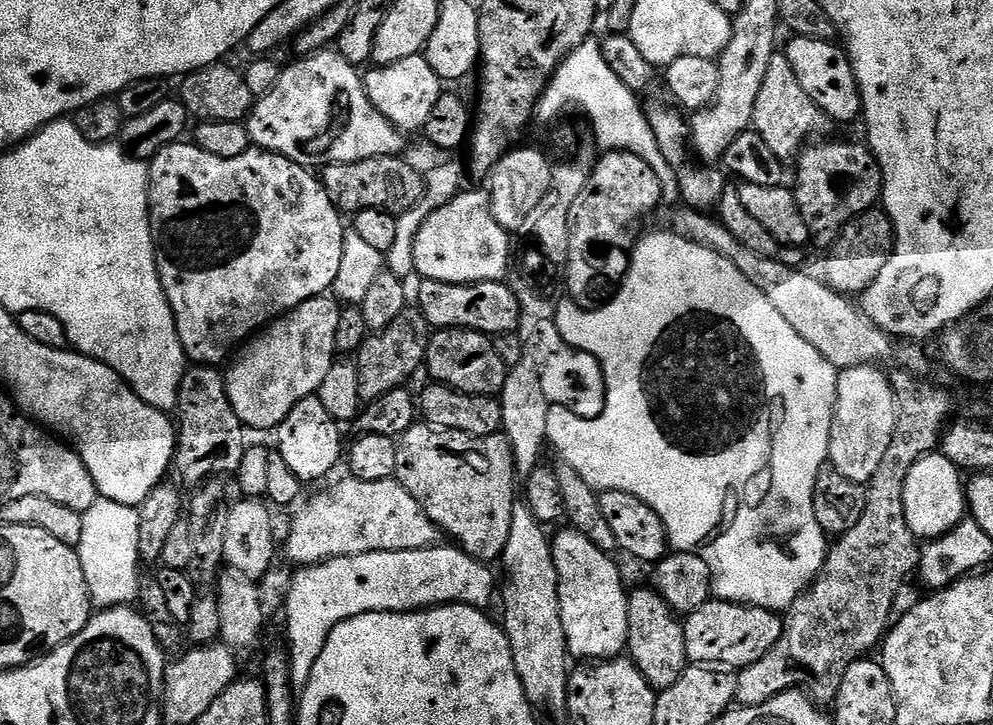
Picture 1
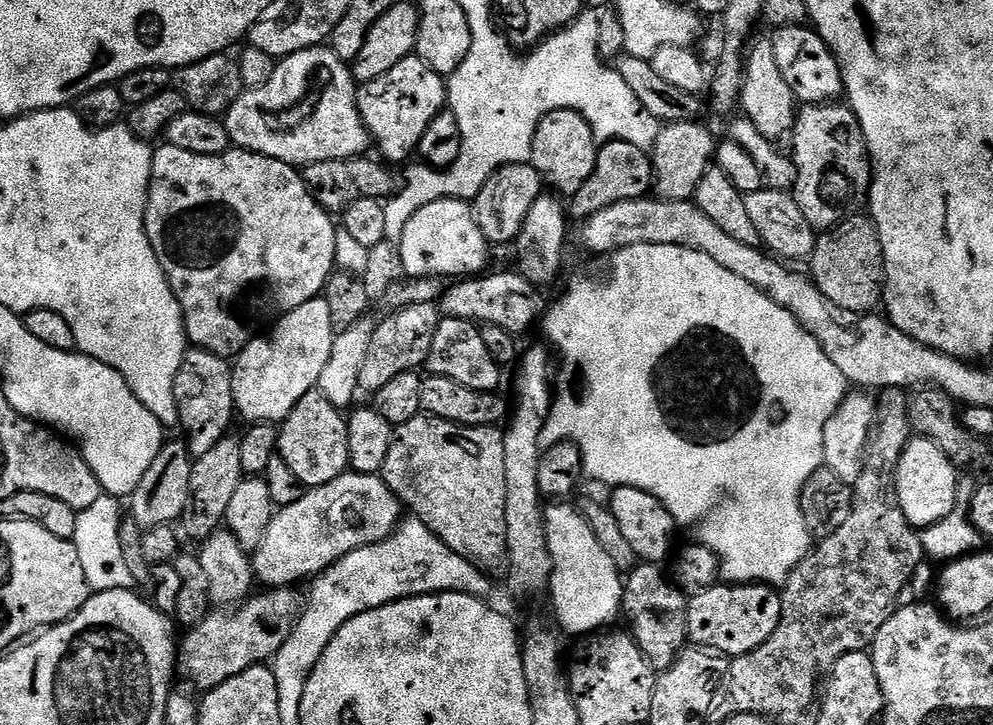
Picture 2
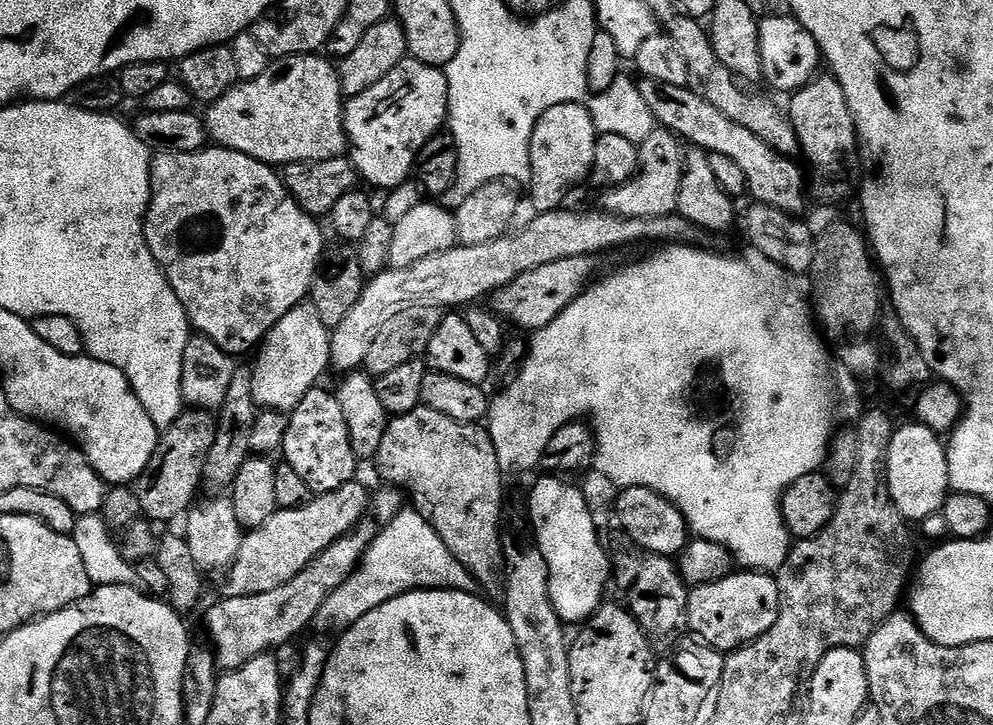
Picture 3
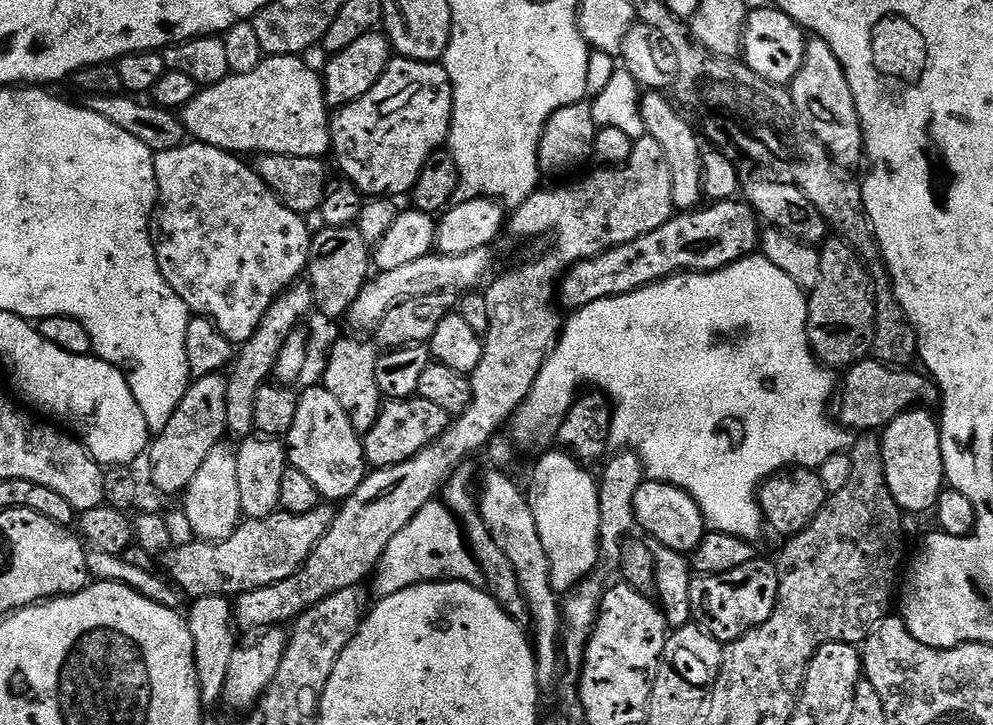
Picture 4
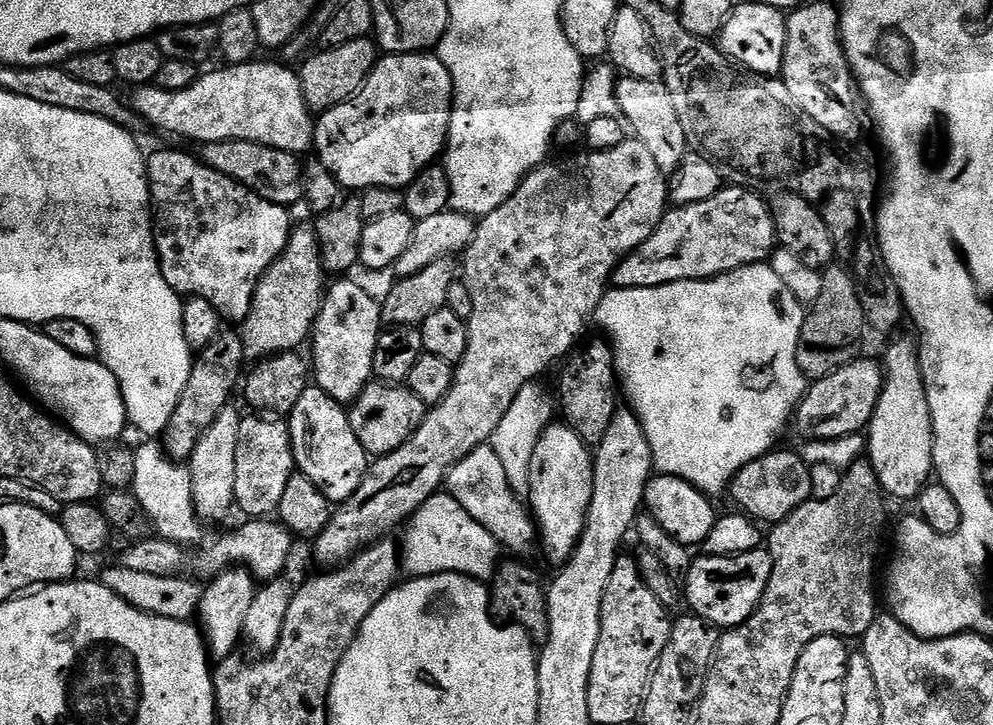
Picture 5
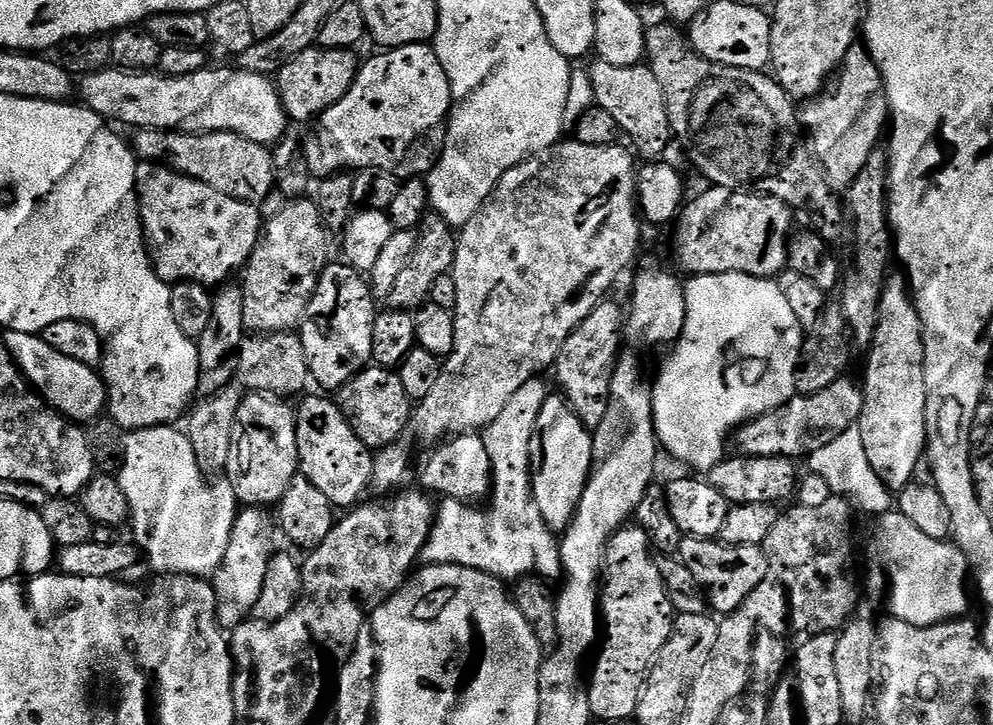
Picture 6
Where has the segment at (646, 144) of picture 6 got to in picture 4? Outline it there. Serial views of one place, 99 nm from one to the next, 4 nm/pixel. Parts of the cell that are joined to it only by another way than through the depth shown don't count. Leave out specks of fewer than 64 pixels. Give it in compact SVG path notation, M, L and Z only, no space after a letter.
M648 90L641 95L640 109L642 110L644 130L647 135L659 142L666 154L666 162L670 162L673 209L680 212L691 212L701 207L704 196L704 187L702 186L704 152L702 147L700 148L700 140L696 137L691 122L683 116L685 113L671 99L668 101L664 96L667 95L660 90Z

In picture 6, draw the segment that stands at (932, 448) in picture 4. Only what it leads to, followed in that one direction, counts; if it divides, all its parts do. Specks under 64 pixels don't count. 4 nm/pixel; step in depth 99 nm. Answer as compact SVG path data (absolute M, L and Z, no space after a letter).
M895 276L885 283L876 337L866 352L868 369L862 379L864 409L858 427L874 474L882 478L887 488L899 490L917 479L920 459L926 456L928 391L924 373L924 323L920 321L905 277Z

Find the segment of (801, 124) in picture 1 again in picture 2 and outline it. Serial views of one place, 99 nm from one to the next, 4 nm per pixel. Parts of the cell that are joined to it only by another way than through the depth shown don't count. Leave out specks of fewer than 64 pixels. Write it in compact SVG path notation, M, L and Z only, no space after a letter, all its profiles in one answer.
M767 35L758 36L746 48L744 89L740 92L739 107L744 108L743 115L750 122L754 122L754 126L758 126L758 130L766 139L780 142L780 139L783 136L785 139L796 125L798 101L790 86L786 86L786 78L782 78L782 70L778 70L778 58L774 58L771 39Z

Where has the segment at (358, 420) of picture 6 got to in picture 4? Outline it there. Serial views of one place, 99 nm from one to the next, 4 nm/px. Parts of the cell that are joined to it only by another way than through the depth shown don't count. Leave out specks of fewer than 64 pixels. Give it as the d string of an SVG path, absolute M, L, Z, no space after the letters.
M419 398L411 400L388 400L381 407L378 420L368 432L363 433L364 458L373 469L389 468L398 462L410 460L427 444L433 444L447 430L450 414L434 402Z

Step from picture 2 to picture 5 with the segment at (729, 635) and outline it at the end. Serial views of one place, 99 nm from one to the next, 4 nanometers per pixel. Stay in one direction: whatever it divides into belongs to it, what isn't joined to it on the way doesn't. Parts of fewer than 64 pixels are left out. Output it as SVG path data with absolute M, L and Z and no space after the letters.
M764 546L737 556L712 557L700 554L693 559L690 570L683 577L682 596L686 604L692 607L689 608L691 615L700 616L713 628L737 628L756 613L766 594L771 573L772 553Z

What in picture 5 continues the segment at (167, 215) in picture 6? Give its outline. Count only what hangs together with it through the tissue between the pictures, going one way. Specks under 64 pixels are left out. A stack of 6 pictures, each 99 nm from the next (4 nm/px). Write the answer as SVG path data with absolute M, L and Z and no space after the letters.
M156 152L153 156L149 155L146 160L150 189L150 211L154 217L156 253L160 259L162 278L166 278L166 282L170 282L170 286L175 292L180 293L181 297L197 296L198 298L206 298L206 302L210 302L210 306L214 306L214 310L218 310L218 314L225 321L236 320L235 322L242 322L250 314L252 295L256 293L256 283L264 277L268 267L286 250L288 239L291 238L294 231L294 223L292 224L291 218L288 217L289 209L287 207L266 202L258 194L254 194L249 188L244 187L243 184L234 182L218 170L206 166L204 161L195 155L192 156L187 156L184 152Z

